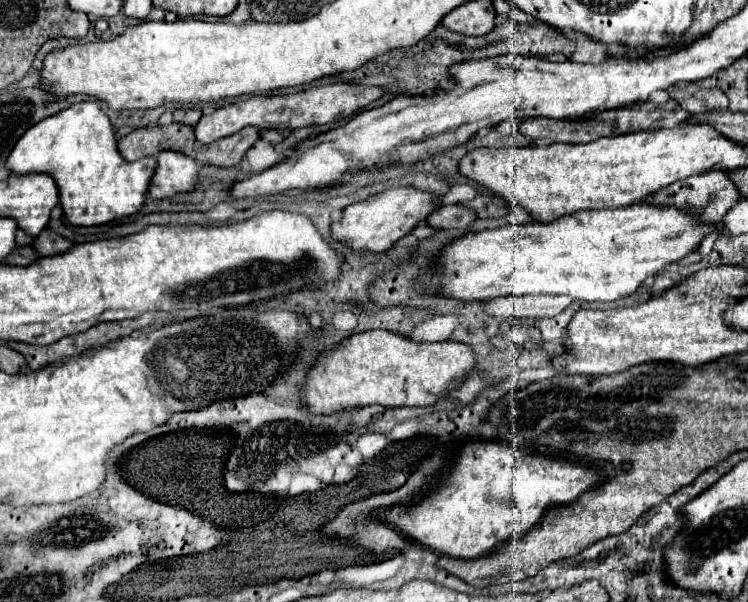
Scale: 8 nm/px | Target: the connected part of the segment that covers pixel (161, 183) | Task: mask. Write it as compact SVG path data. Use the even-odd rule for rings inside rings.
M162 151L156 159L158 169L148 187L152 199L168 199L194 191L200 173L200 165L194 159L178 151Z

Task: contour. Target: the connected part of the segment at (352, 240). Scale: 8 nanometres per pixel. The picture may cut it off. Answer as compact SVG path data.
M388 187L382 193L368 197L366 201L346 207L342 221L332 223L332 237L356 251L368 249L372 253L382 253L390 249L398 239L412 233L414 227L426 221L428 215L438 207L440 203L436 201L434 193L420 191L416 187Z

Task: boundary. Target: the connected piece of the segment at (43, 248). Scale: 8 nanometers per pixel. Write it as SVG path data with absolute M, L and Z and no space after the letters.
M44 229L44 231L36 237L34 247L36 247L36 251L38 251L40 255L46 257L46 255L60 255L60 253L66 253L68 249L74 247L74 243L68 241L66 237L62 237L62 235L50 231L50 229Z

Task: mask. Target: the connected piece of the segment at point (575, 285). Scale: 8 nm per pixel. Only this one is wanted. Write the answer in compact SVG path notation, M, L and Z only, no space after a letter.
M650 203L622 209L578 211L550 223L502 225L490 231L470 231L442 251L442 265L434 269L430 289L464 301L490 301L506 295L570 295L576 301L618 301L634 295L646 277L658 275L666 265L696 251L712 233L718 233L718 225L706 223L698 215L686 219L686 215L674 211L674 207L650 207Z

